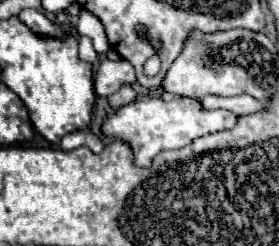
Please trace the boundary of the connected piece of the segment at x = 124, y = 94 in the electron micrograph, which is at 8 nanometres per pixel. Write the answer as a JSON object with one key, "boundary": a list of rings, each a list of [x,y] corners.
{"boundary":[[[124,84],[116,94],[112,94],[112,96],[108,98],[108,104],[116,110],[116,108],[128,104],[128,102],[134,102],[136,98],[138,98],[138,92],[136,92],[130,84]]]}

